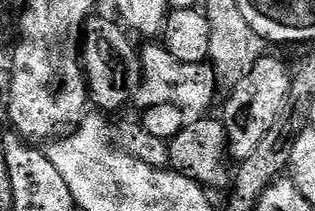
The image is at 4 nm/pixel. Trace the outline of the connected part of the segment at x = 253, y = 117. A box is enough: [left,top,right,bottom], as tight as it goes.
[221,55,292,162]

